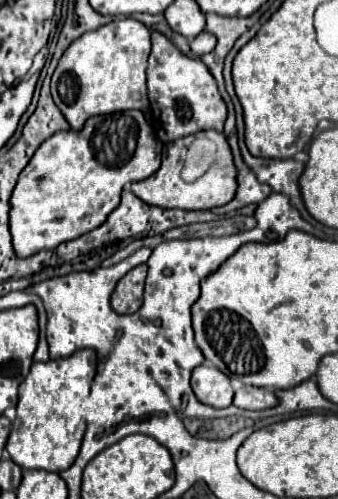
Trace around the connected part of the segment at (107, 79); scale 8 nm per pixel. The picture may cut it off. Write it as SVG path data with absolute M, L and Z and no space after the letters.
M120 18L112 20L98 30L82 34L78 40L74 40L68 50L62 54L58 68L52 76L52 98L56 106L66 116L72 130L82 130L86 120L98 114L110 114L110 112L122 112L138 108L142 112L148 112L148 96L146 96L146 60L150 54L150 28L136 18Z

